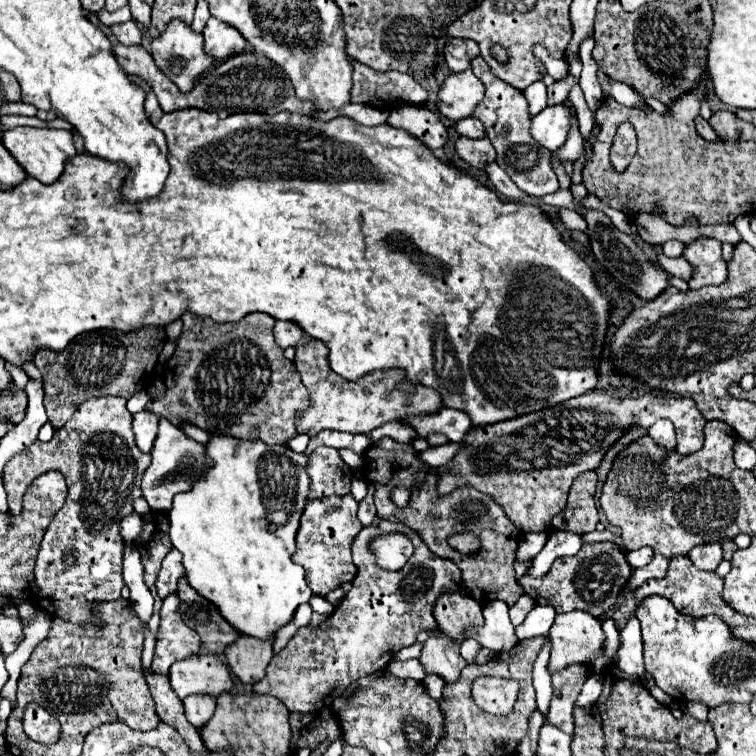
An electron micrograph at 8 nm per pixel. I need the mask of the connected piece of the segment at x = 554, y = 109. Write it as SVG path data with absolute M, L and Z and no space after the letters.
M547 106L531 120L531 136L537 144L547 148L549 152L555 152L565 144L569 134L569 108L559 106Z

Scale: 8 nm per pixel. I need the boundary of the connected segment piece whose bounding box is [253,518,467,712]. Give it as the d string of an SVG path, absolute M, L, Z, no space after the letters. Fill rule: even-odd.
M375 518L375 522L363 528L355 538L353 562L359 572L341 604L317 630L309 626L299 628L289 644L273 656L267 666L267 676L253 686L253 692L279 698L291 712L319 712L323 706L329 708L333 698L343 694L351 682L383 670L395 652L415 644L415 636L421 630L437 626L433 606L443 590L467 594L459 568L455 568L451 560L435 556L405 524L391 524ZM397 532L413 542L413 556L401 570L383 570L371 562L371 540Z

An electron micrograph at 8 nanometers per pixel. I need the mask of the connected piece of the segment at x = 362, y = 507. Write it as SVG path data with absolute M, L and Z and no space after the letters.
M373 483L368 484L368 493L361 502L359 502L359 512L357 512L357 518L363 526L371 524L373 518L375 518L375 504L374 504L374 492L375 487Z

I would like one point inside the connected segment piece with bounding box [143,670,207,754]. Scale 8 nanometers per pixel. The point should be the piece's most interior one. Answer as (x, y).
(170, 709)

